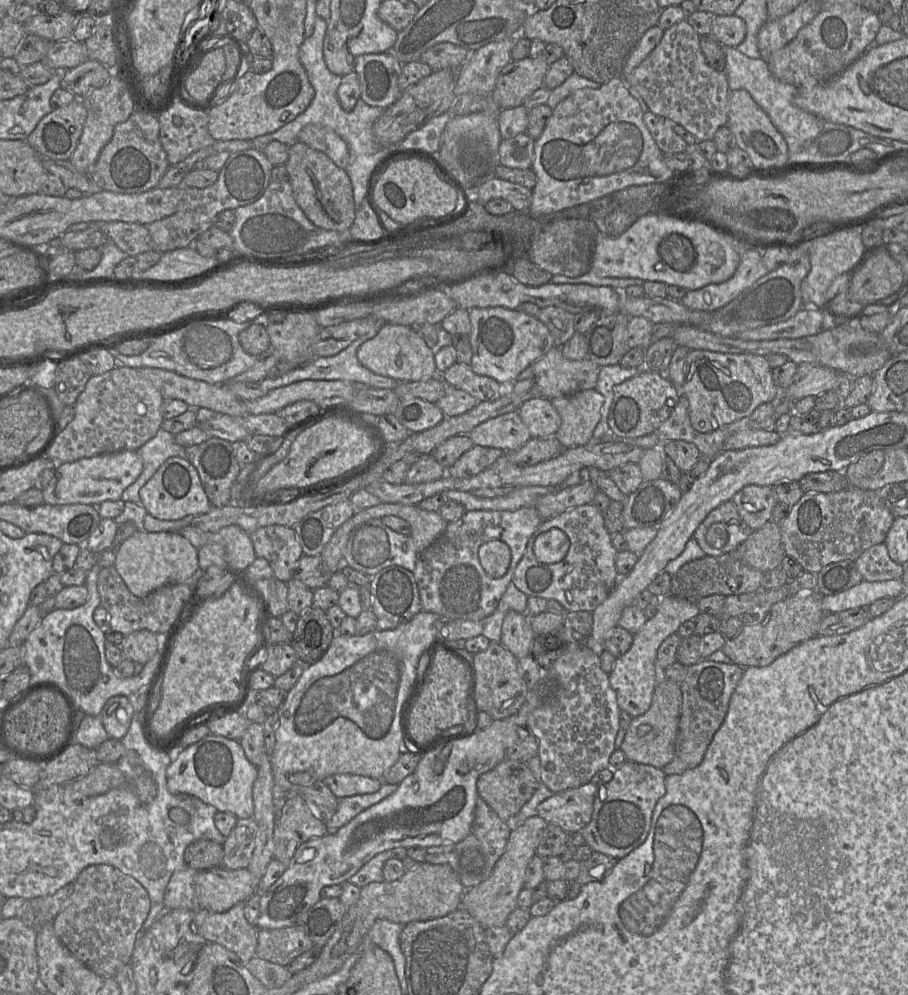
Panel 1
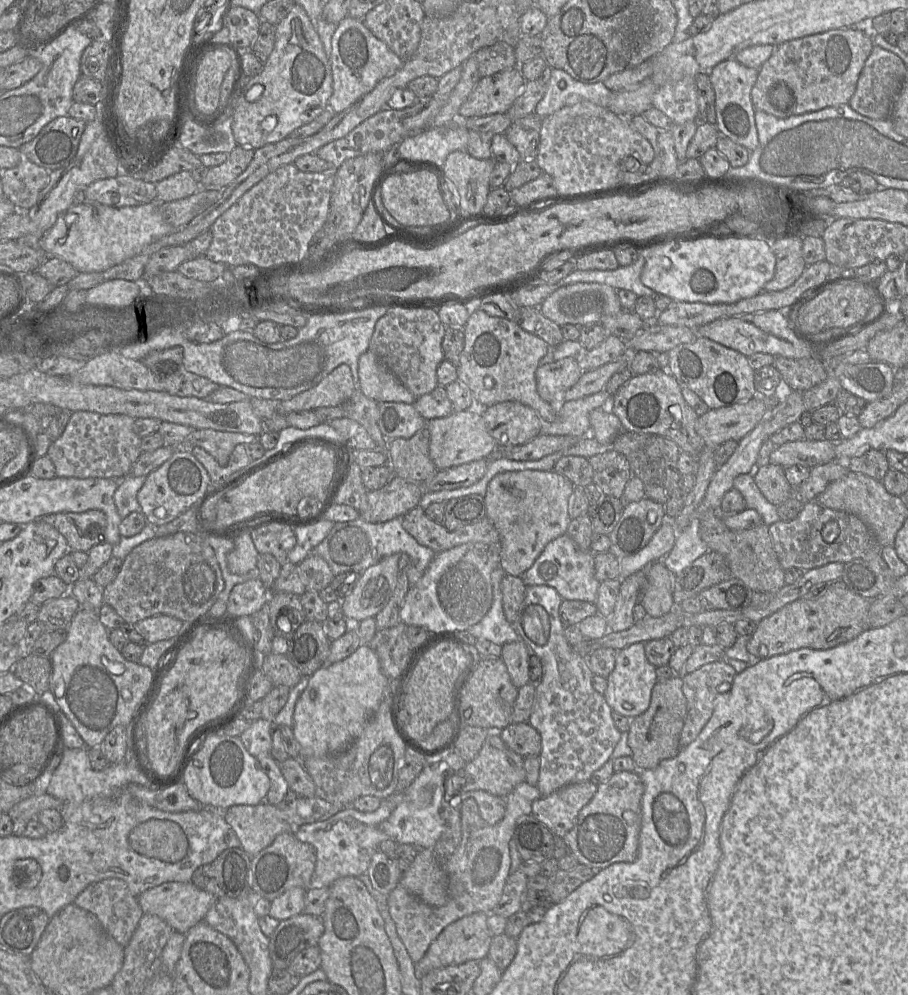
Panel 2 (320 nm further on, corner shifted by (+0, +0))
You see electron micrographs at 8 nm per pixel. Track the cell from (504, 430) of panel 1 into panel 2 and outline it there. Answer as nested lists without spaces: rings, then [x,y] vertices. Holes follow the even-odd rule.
[[[477,408],[453,411],[447,417],[431,419],[426,427],[430,432],[429,456],[438,470],[489,459],[497,451],[497,444],[488,433],[481,411]]]

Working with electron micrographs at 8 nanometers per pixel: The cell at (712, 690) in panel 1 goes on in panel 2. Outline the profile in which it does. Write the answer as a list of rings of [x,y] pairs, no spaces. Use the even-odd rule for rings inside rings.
[[[723,659],[682,676],[687,714],[680,734],[680,750],[697,738],[713,714],[717,695],[730,690],[736,674],[735,669]]]

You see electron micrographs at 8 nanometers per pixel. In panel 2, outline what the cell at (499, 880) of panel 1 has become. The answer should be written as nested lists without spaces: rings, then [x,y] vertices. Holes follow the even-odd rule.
[[[474,913],[446,926],[439,936],[430,944],[424,957],[415,964],[415,973],[419,979],[429,972],[469,960],[481,960],[488,956],[492,935],[487,925],[488,914]]]

